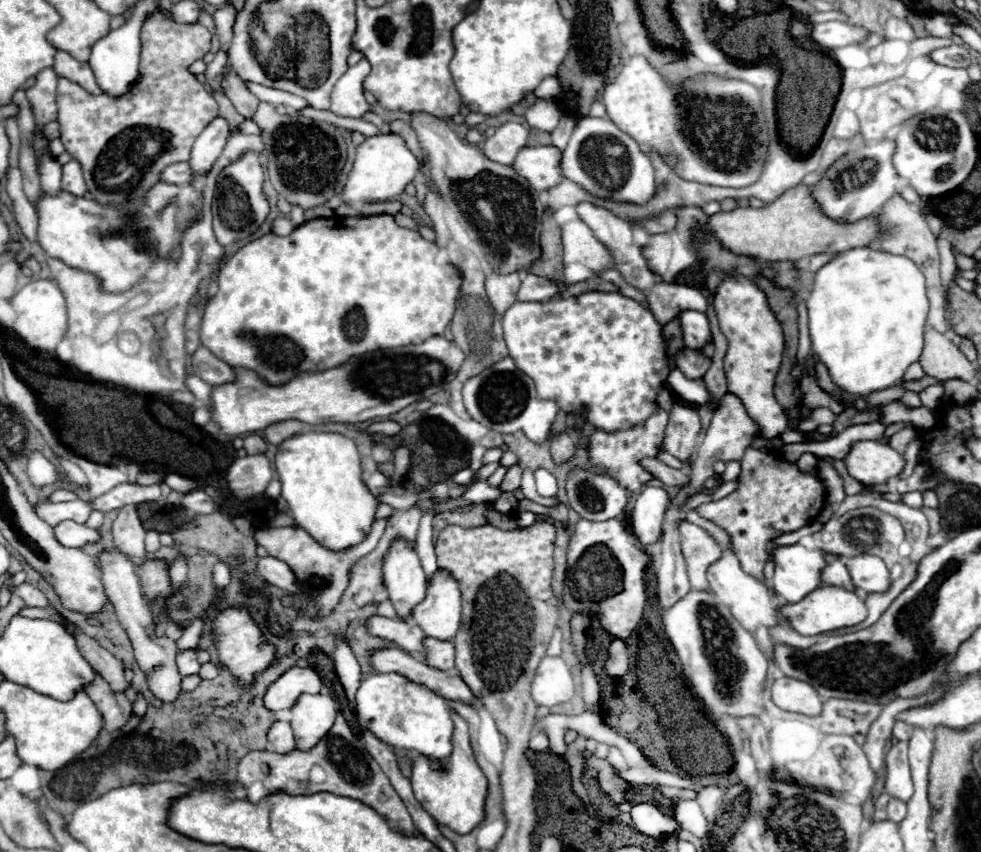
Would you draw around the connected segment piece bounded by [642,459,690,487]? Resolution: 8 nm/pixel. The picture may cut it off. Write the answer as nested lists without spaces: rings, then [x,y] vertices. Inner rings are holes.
[[[644,459],[644,469],[648,469],[656,479],[664,481],[668,487],[686,487],[690,483],[690,473],[684,469],[672,469],[658,459]]]

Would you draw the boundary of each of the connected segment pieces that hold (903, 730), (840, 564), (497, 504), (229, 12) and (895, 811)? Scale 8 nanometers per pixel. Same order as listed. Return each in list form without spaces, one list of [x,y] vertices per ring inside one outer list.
[[[896,721],[896,725],[894,725],[894,737],[898,741],[910,741],[910,737],[912,737],[912,725],[908,725],[904,721]]]
[[[828,557],[828,567],[824,567],[824,575],[822,575],[824,583],[826,585],[832,585],[832,587],[842,587],[846,591],[856,591],[850,575],[848,575],[848,569],[844,565],[844,561],[840,557]]]
[[[502,493],[492,505],[500,513],[512,513],[512,509],[518,507],[518,501],[516,501],[516,497],[512,493]]]
[[[226,3],[224,7],[214,11],[214,21],[216,21],[216,33],[220,37],[220,45],[224,51],[228,51],[230,41],[232,41],[232,27],[236,21],[236,9],[232,3]]]
[[[890,799],[888,803],[888,819],[894,821],[894,823],[900,823],[906,815],[906,803],[904,801],[898,801],[898,799]]]

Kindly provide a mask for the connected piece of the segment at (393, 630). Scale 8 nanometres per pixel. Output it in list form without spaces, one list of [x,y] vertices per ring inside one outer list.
[[[372,615],[366,621],[366,629],[372,637],[392,641],[400,649],[404,649],[408,653],[420,653],[424,657],[424,647],[422,647],[424,633],[412,621],[400,621],[400,619]]]

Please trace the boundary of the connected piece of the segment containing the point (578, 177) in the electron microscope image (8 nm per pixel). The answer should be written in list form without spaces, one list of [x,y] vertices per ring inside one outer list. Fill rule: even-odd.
[[[584,115],[578,119],[576,129],[562,155],[562,171],[564,177],[598,199],[646,205],[656,197],[656,177],[650,157],[628,133],[618,129],[608,117],[600,119]]]

